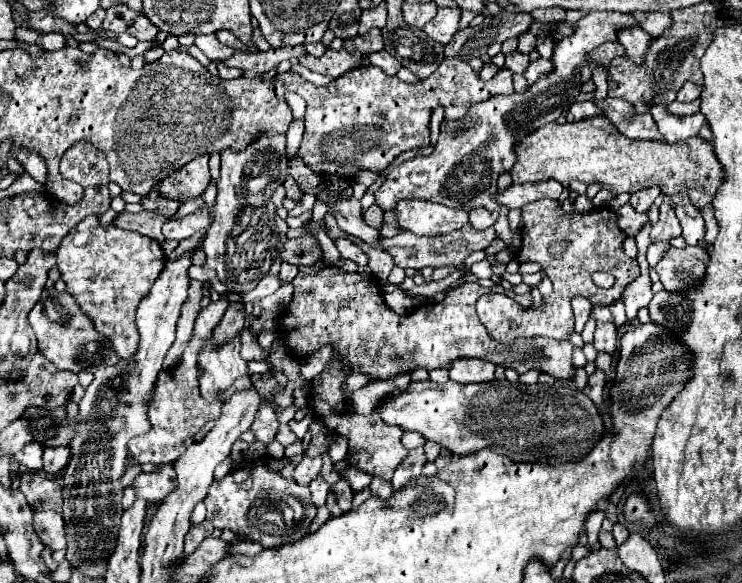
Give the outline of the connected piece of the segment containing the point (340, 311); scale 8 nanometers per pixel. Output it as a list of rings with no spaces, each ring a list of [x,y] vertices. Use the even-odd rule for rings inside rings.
[[[324,267],[318,273],[300,271],[292,285],[294,299],[286,309],[286,313],[290,313],[290,323],[284,325],[284,341],[294,357],[312,355],[322,345],[332,343],[334,353],[342,353],[344,361],[352,363],[350,371],[366,371],[372,379],[390,379],[406,371],[410,373],[414,365],[428,371],[438,367],[448,369],[454,359],[476,357],[506,369],[512,367],[518,373],[536,369],[540,373],[550,373],[560,383],[574,381],[574,347],[570,343],[532,337],[518,339],[510,345],[496,345],[496,341],[490,339],[476,315],[476,301],[480,295],[488,293],[488,289],[478,283],[464,283],[448,291],[442,303],[418,307],[408,315],[396,315],[388,309],[374,275],[344,273],[338,267]],[[530,347],[532,357],[528,359]]]

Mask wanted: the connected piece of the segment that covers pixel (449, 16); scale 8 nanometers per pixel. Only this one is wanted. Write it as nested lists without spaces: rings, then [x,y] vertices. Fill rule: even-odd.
[[[440,7],[438,13],[436,13],[436,17],[424,25],[426,35],[432,37],[434,41],[442,43],[442,45],[450,43],[452,35],[458,31],[460,15],[462,15],[462,11],[458,7],[452,7],[452,9]]]

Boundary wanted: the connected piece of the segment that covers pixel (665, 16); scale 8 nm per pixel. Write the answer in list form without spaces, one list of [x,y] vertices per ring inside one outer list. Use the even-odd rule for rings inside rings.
[[[634,13],[634,17],[638,19],[640,27],[652,37],[660,37],[672,23],[670,13]]]

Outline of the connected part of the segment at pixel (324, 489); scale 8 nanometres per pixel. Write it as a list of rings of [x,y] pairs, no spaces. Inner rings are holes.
[[[316,475],[310,483],[310,489],[312,489],[312,501],[316,507],[322,507],[326,503],[326,495],[330,491],[330,485],[324,481],[322,475]]]

